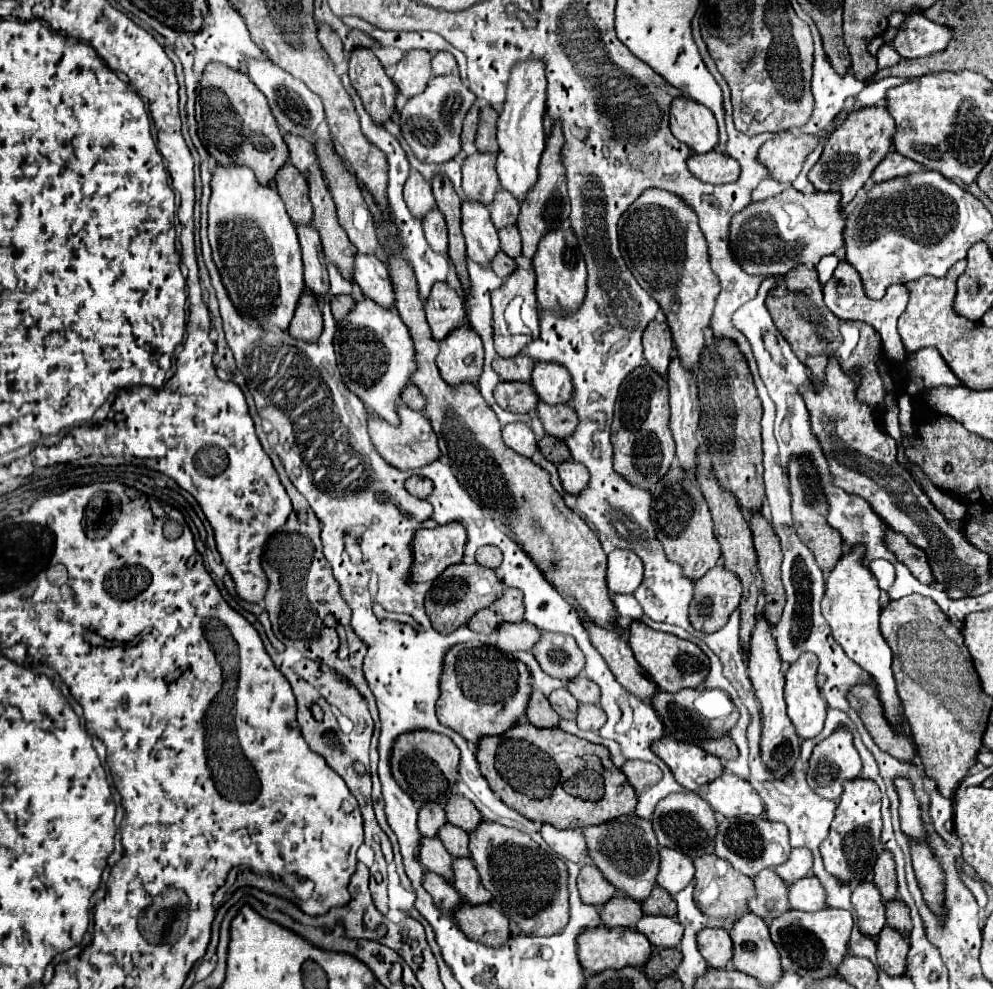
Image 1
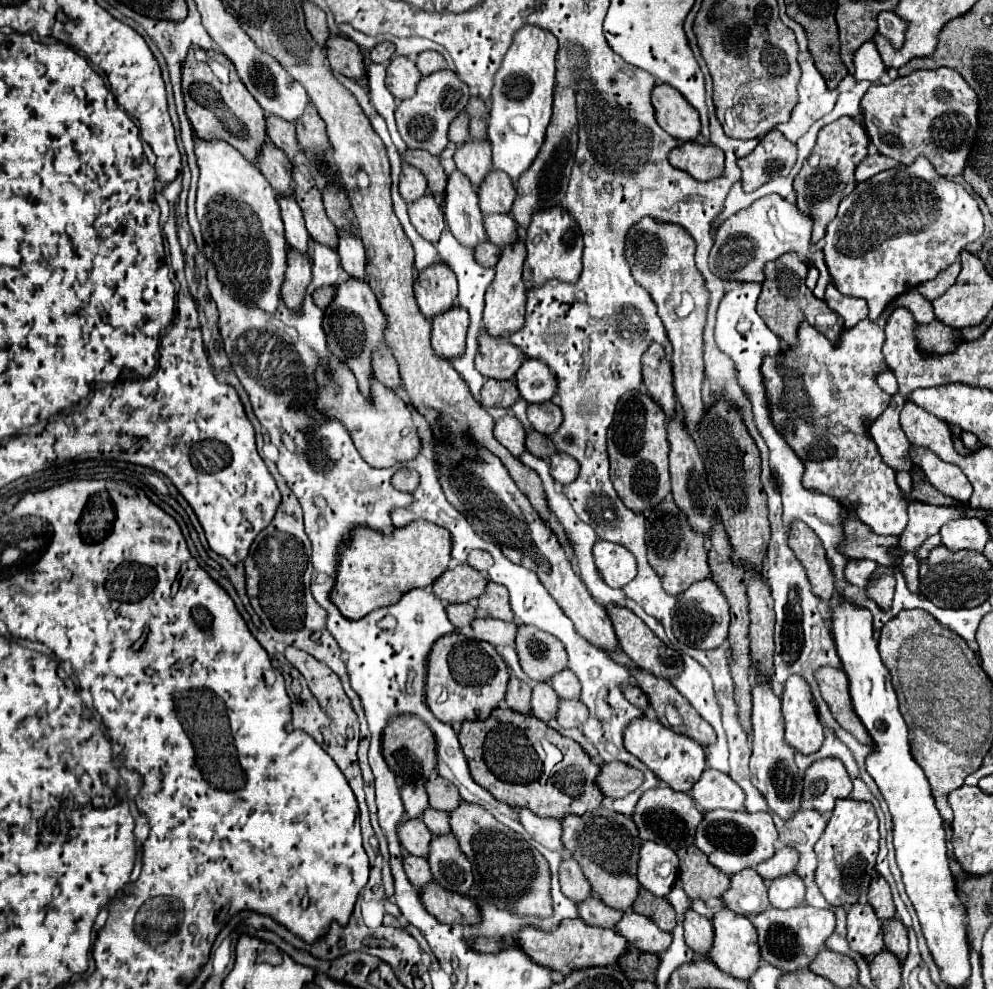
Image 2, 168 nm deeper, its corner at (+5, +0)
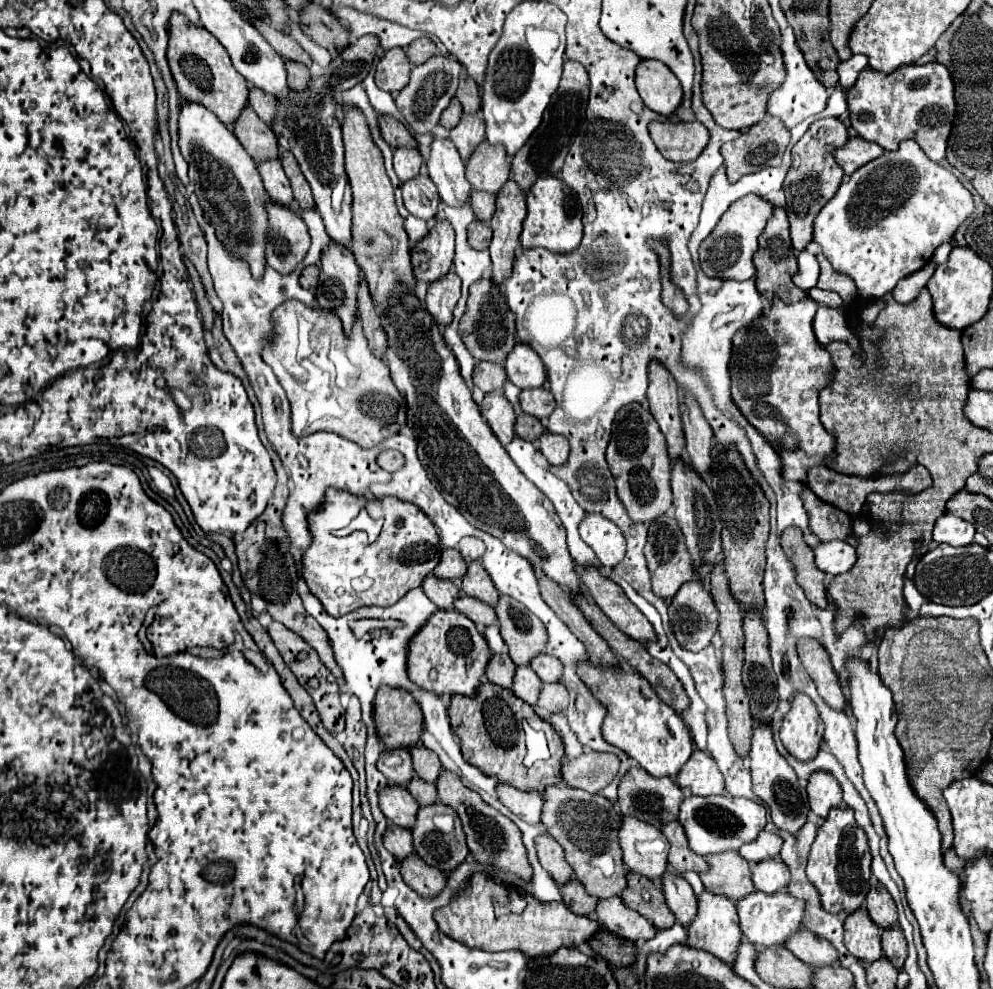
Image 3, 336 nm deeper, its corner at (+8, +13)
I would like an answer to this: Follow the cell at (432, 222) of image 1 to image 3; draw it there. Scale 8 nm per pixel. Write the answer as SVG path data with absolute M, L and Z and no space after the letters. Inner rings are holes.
M417 175L403 183L403 201L411 215L423 221L431 221L437 213L435 201L439 201L437 187L429 177Z

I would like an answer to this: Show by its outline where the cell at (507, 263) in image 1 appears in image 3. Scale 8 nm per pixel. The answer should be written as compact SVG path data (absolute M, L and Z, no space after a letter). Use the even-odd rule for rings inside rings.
M475 219L469 225L469 245L471 247L475 247L475 249L489 249L491 239L493 239L493 233L491 233L487 223L481 223L481 221Z

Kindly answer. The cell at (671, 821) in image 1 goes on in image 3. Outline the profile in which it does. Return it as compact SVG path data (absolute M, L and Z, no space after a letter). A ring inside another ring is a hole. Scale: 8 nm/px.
M631 767L619 783L619 807L627 817L641 819L649 825L663 827L667 821L677 821L679 805L683 803L683 791L671 777L653 777L641 767Z

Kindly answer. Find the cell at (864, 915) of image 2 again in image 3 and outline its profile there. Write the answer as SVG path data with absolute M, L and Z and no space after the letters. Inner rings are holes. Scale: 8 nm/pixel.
M859 909L859 913L849 913L845 919L845 947L851 955L867 963L883 955L881 933L883 929L879 929L875 921L871 921L867 909Z

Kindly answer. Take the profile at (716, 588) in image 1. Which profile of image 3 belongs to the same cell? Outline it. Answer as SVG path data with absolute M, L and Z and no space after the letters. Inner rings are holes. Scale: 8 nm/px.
M703 581L681 585L669 603L669 621L681 647L701 651L711 643L719 625L719 613Z

